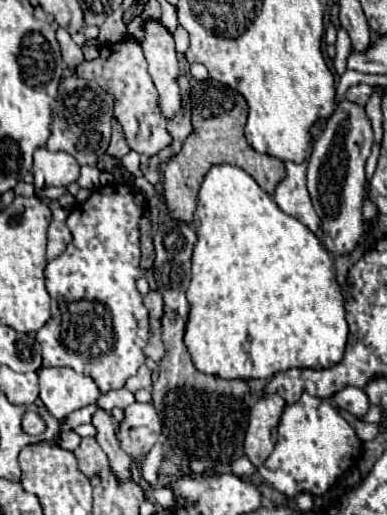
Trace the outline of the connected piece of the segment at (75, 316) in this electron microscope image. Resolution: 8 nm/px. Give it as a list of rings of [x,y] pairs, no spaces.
[[[109,184],[109,186],[101,186],[97,192],[91,194],[89,200],[85,200],[83,204],[79,204],[77,208],[71,210],[69,218],[67,218],[67,226],[73,234],[71,244],[65,248],[65,252],[61,256],[57,256],[53,262],[47,262],[45,268],[45,284],[51,296],[51,304],[53,304],[53,316],[51,320],[47,320],[47,324],[37,332],[37,342],[41,344],[43,350],[43,366],[45,368],[73,368],[79,374],[87,374],[89,378],[95,380],[97,388],[101,394],[107,394],[109,390],[117,390],[123,388],[127,378],[131,378],[133,374],[137,374],[137,368],[145,362],[145,354],[143,354],[143,346],[149,340],[149,314],[147,308],[143,304],[143,296],[139,294],[135,282],[141,276],[141,266],[139,266],[139,258],[141,258],[141,250],[139,250],[139,220],[143,216],[145,210],[145,196],[135,190],[131,184]]]

